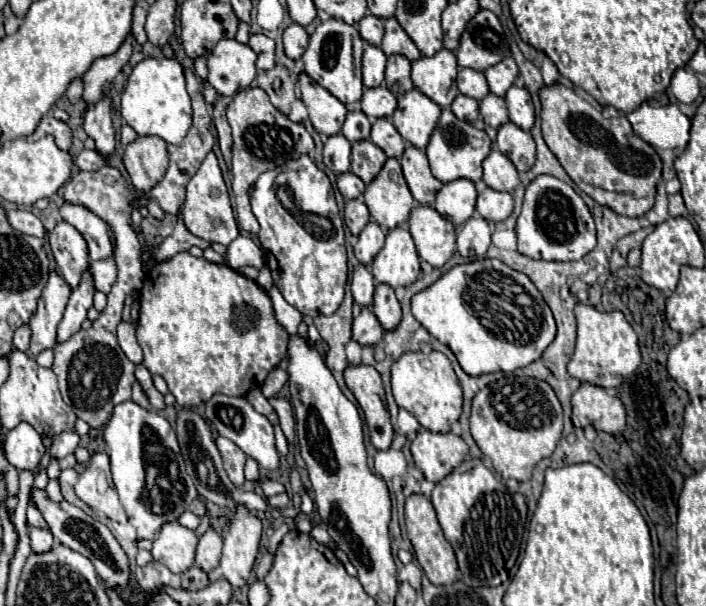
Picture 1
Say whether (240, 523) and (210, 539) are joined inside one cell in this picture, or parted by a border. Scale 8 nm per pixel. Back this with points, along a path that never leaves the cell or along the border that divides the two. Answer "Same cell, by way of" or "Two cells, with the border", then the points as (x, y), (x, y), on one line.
Two cells, with the border (207, 572), (210, 572), (213, 568), (216, 568), (217, 564), (220, 562), (223, 551), (223, 535)

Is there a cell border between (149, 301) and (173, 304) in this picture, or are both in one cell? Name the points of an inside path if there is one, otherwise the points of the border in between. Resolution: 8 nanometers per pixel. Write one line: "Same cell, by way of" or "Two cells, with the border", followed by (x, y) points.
Same cell, by way of (161, 303)

